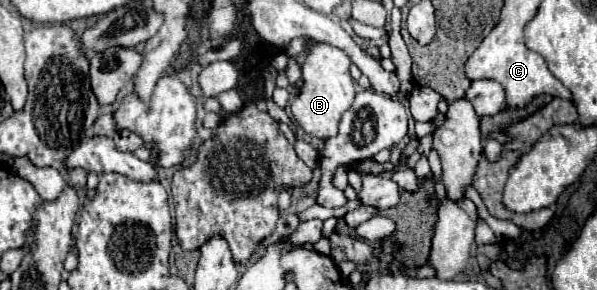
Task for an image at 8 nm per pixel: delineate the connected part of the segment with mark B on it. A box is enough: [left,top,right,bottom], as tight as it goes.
[291,44,355,140]

